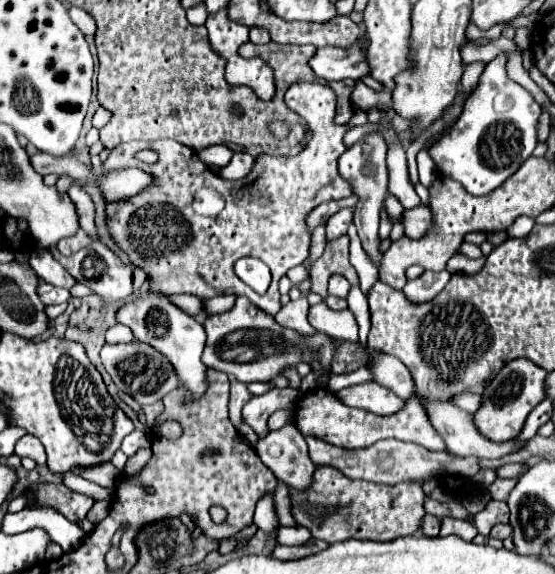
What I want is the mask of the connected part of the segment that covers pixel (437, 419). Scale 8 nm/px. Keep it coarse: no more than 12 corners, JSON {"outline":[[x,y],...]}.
{"outline":[[427,403],[431,423],[459,457],[499,459],[521,449],[515,439],[483,437],[473,415],[453,403]]}

